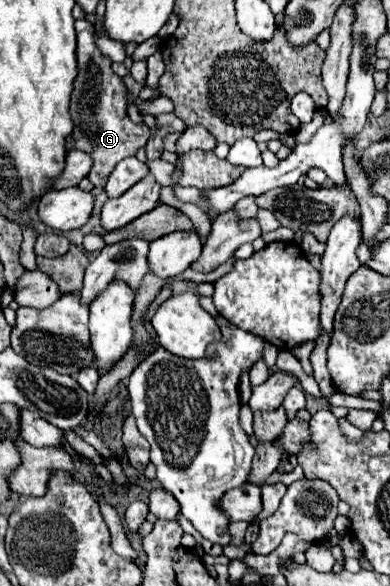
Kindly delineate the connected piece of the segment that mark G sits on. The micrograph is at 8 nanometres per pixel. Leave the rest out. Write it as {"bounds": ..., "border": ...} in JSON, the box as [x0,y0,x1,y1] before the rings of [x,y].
{"bounds":[66,19,150,187],"border":[[[86,19],[76,21],[76,59],[78,59],[78,75],[74,79],[74,91],[70,99],[70,115],[74,121],[74,131],[66,137],[66,147],[80,149],[88,153],[94,161],[88,179],[94,187],[104,187],[108,175],[114,167],[126,159],[136,155],[140,147],[146,145],[150,131],[146,125],[136,125],[128,119],[128,87],[124,81],[110,69],[110,59],[104,57],[94,45],[94,25]]]}

